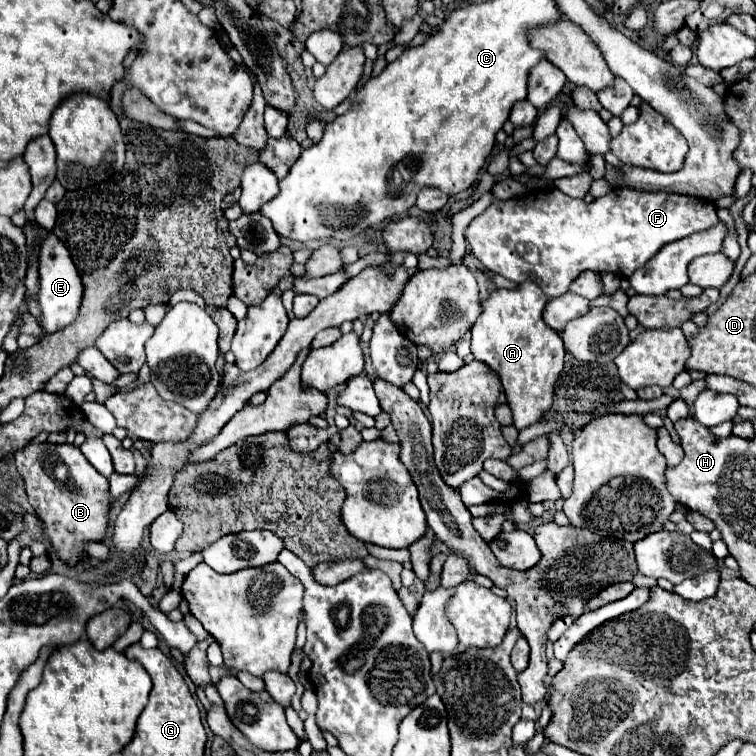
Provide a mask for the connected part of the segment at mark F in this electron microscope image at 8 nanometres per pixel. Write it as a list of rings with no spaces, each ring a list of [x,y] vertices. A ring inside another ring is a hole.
[[[560,189],[532,191],[520,199],[494,201],[484,213],[476,215],[466,227],[466,241],[472,247],[476,259],[496,275],[502,275],[514,283],[534,281],[542,287],[548,297],[560,297],[568,291],[570,283],[586,269],[596,273],[616,273],[620,277],[630,277],[636,269],[644,267],[660,247],[666,243],[678,241],[692,233],[706,231],[718,225],[716,205],[692,195],[664,193],[664,191],[632,191],[632,189],[614,189],[606,197],[584,203],[582,199],[568,197]]]

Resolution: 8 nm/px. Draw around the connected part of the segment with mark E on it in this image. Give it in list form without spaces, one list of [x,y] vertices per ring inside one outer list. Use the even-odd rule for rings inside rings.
[[[50,231],[46,239],[42,241],[42,251],[40,251],[40,307],[42,307],[42,329],[46,333],[54,333],[58,329],[64,329],[70,325],[80,309],[84,285],[82,277],[64,247],[64,243]]]

